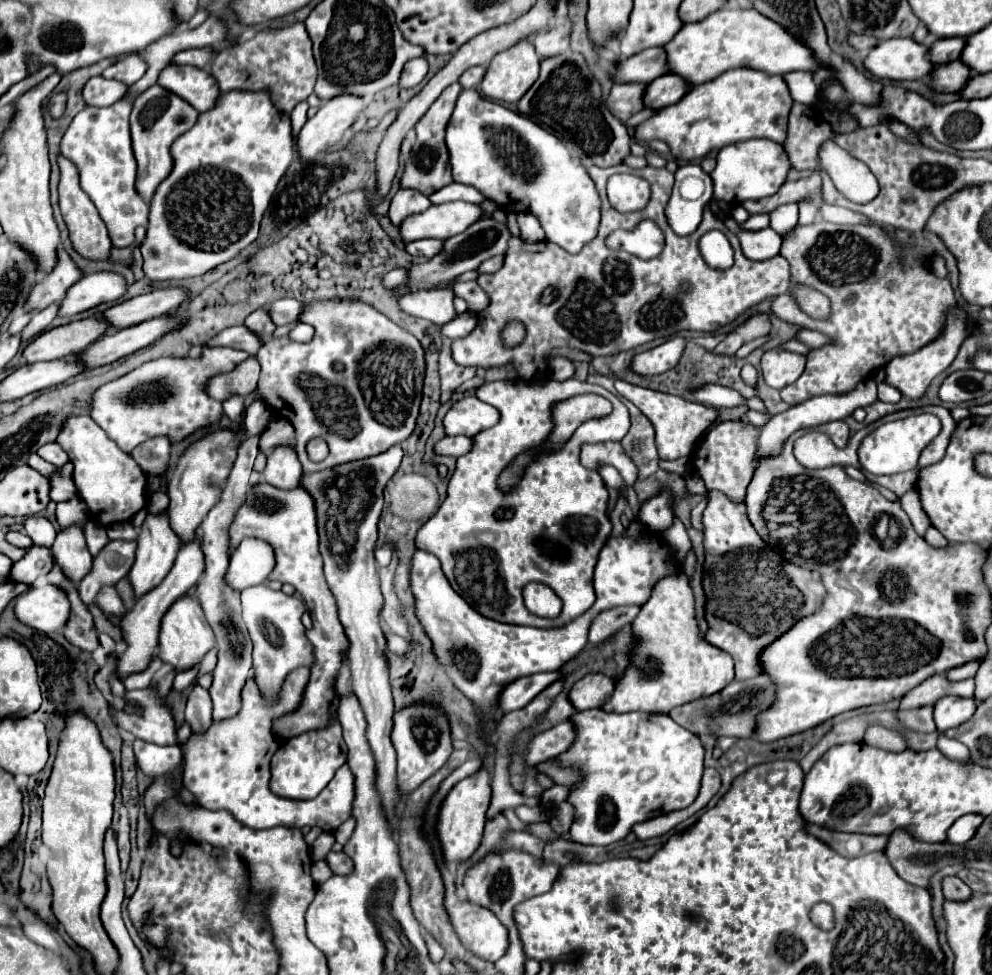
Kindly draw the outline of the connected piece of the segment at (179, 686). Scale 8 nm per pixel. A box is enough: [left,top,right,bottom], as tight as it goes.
[174,668,200,690]

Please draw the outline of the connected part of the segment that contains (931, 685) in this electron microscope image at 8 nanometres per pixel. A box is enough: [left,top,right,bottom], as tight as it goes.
[900,674,974,708]

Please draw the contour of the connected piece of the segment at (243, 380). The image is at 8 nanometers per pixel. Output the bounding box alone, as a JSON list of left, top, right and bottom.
[206,356,260,402]

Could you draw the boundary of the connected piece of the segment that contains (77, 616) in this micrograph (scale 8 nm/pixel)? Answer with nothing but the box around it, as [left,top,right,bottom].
[46,564,98,652]

